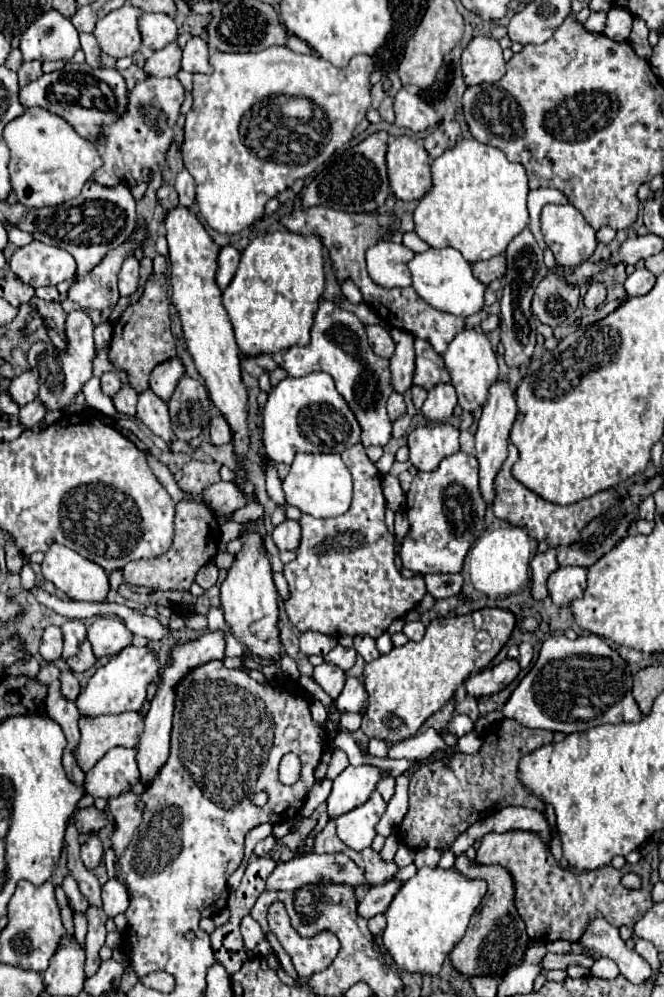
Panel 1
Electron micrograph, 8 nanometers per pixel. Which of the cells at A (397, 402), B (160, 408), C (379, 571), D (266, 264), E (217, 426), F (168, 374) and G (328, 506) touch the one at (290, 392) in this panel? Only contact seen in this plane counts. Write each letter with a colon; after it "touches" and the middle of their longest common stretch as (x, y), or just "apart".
A: apart
B: apart
C: touches (350, 446)
D: apart
E: apart
F: apart
G: touches (313, 452)

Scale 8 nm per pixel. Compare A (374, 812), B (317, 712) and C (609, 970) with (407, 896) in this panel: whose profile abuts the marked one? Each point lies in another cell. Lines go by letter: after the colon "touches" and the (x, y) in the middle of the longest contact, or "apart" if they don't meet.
A: apart
B: apart
C: apart

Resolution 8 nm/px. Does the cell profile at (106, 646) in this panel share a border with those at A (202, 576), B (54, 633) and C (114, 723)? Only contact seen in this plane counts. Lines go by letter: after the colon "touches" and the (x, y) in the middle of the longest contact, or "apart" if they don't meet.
A: apart
B: apart
C: apart

